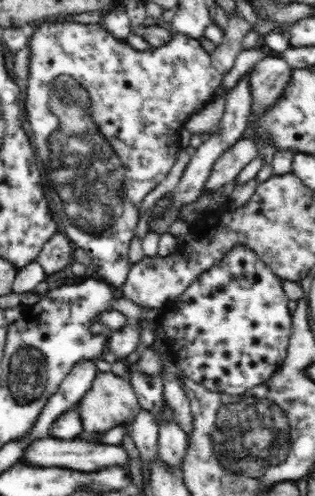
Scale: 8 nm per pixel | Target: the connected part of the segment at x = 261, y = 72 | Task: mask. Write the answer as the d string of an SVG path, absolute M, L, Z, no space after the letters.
M269 55L260 59L250 70L250 88L252 89L252 115L261 115L271 107L279 95L285 91L291 79L292 67L280 56Z

